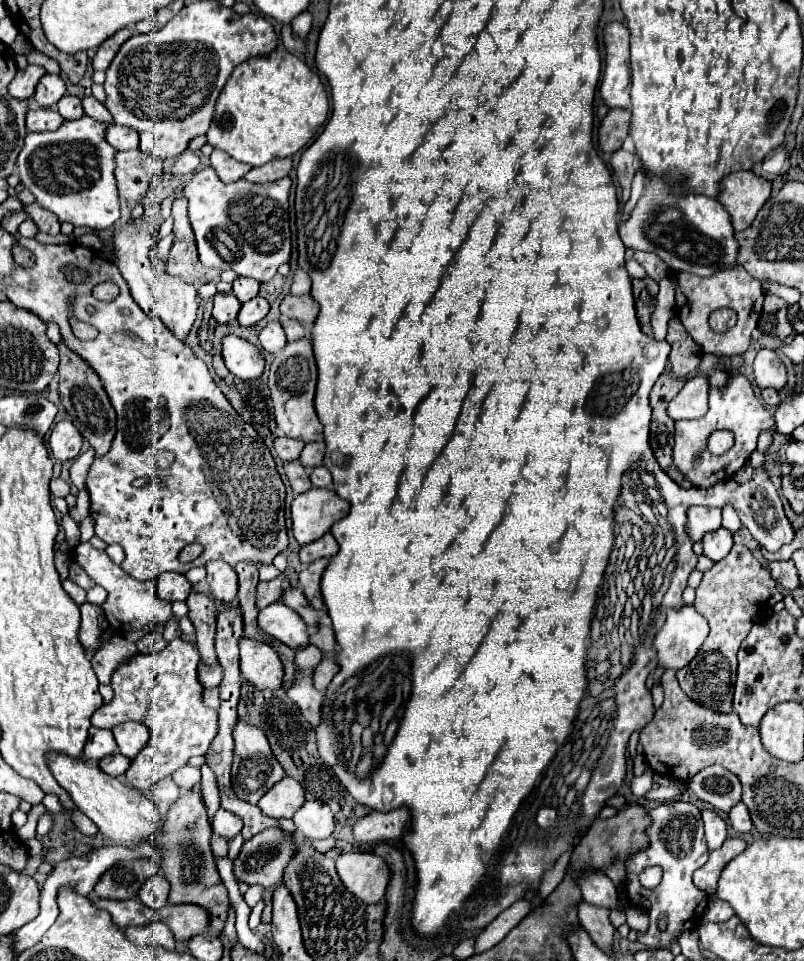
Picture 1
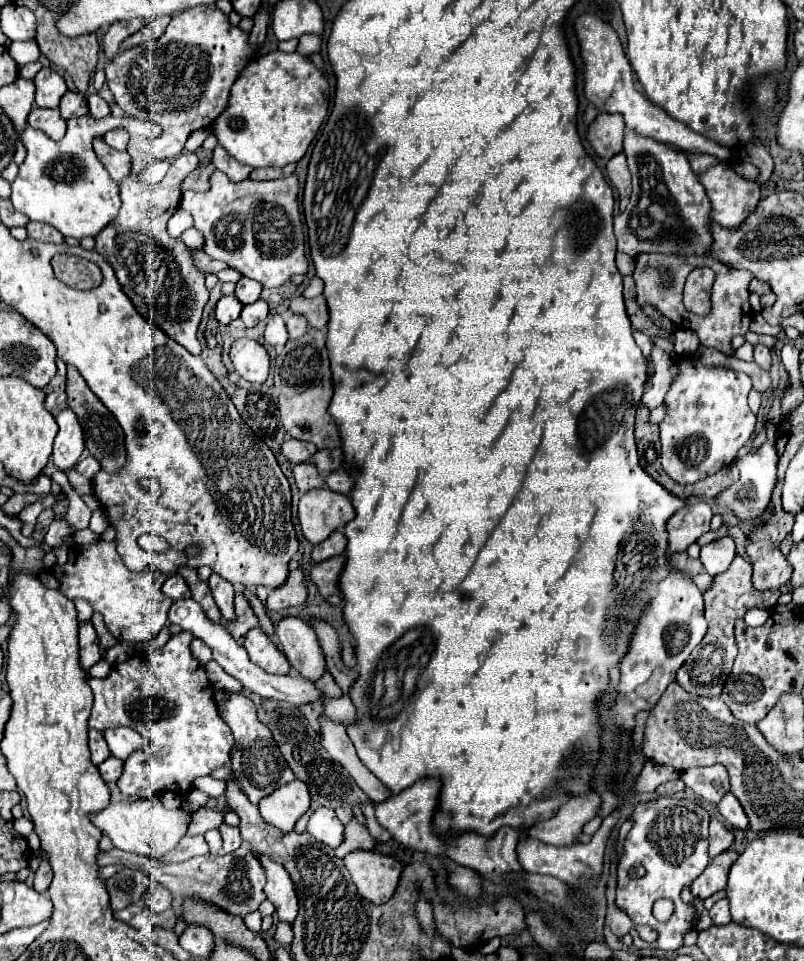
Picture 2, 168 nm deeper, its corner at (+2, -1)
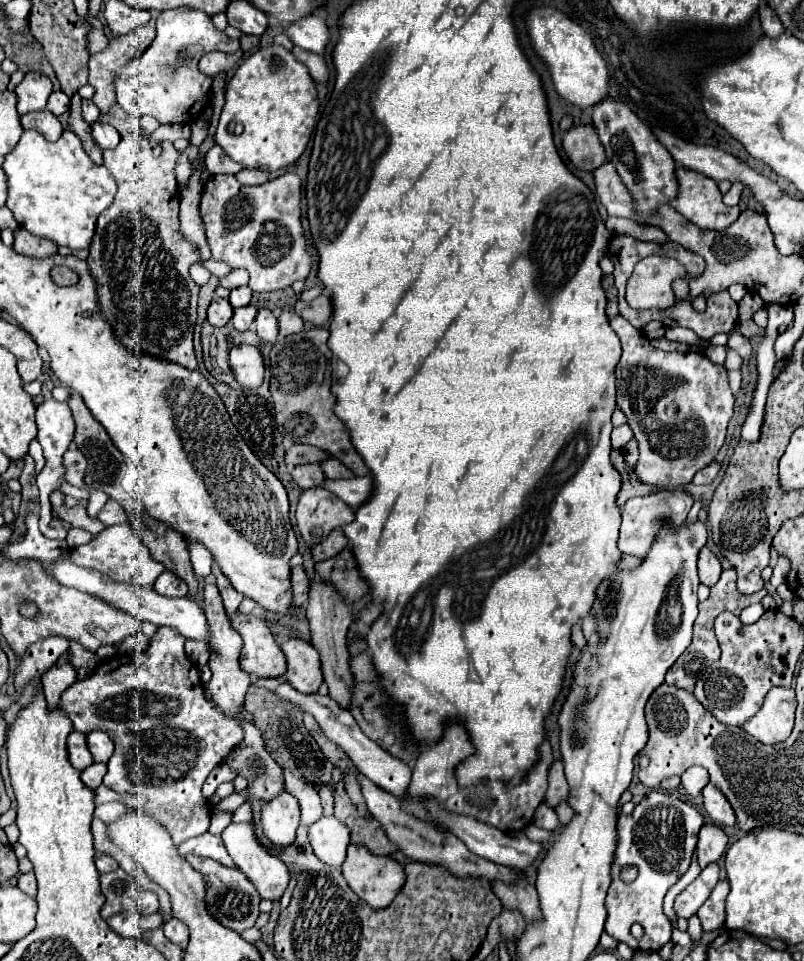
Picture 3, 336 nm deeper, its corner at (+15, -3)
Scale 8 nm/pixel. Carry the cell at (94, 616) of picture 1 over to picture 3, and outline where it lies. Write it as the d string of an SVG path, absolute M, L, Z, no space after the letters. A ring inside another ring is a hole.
M62 656L48 672L42 674L42 692L48 702L48 710L58 708L60 694L76 680L76 670L68 664L66 656Z

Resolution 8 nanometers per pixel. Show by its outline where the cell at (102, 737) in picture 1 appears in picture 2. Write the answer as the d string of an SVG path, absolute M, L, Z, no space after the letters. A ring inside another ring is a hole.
M89 730L89 750L91 750L91 762L95 762L95 766L99 766L103 760L107 760L111 756L107 742L103 738L103 732L99 730Z

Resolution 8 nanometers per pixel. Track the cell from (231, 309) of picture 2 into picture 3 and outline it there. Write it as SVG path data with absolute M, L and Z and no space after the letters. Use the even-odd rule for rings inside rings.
M214 298L210 308L208 308L208 322L212 326L226 326L232 318L232 306L228 304L226 298Z

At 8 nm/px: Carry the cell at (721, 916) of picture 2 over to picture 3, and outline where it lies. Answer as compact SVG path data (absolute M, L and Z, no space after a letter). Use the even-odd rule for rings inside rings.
M720 880L710 898L700 906L700 910L696 912L698 918L700 918L700 924L702 924L702 930L704 932L712 932L712 930L718 930L724 926L724 920L726 920L726 912L724 912L724 902L726 902L726 896L730 892L730 884L728 880Z

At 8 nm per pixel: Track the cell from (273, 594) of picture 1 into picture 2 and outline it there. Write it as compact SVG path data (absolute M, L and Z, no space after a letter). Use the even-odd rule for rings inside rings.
M293 570L293 572L289 572L283 586L269 592L265 608L271 612L277 612L277 610L283 610L289 606L303 604L305 598L307 598L307 588L303 586L303 572Z

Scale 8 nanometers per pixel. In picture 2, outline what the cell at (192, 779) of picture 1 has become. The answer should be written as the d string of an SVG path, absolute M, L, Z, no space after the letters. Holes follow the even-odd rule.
M197 778L195 790L201 790L201 792L209 794L211 798L219 798L225 790L225 784L223 784L223 780L215 780L215 778Z

